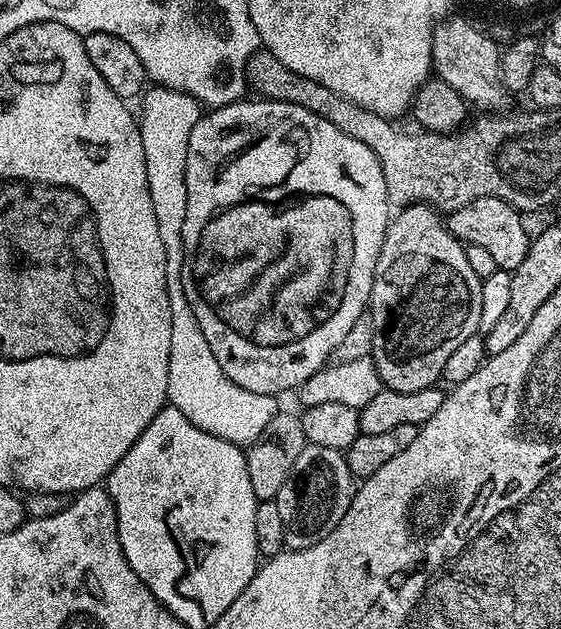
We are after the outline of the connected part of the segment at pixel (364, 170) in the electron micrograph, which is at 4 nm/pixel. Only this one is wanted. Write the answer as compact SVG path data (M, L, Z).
M240 99L231 105L204 112L189 135L185 159L187 202L183 228L183 286L185 299L189 299L193 315L197 315L197 323L201 323L201 331L205 334L205 343L209 343L209 351L213 351L213 359L221 363L221 371L225 371L237 387L280 395L286 389L298 390L305 379L328 364L333 347L345 339L349 327L357 323L357 315L368 308L377 259L389 224L387 188L385 175L381 175L381 163L377 163L373 151L369 151L365 143L345 135L345 131L337 131L333 123L325 123L325 119L313 115L313 111L305 111L305 107L270 99L247 100Z

